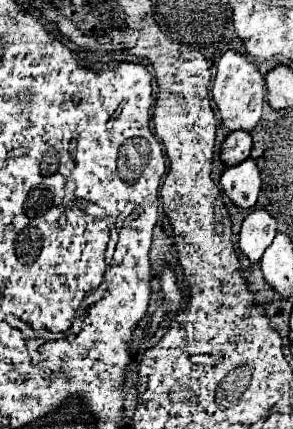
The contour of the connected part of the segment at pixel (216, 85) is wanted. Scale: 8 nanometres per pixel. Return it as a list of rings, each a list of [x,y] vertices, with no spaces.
[[[227,51],[219,65],[217,65],[217,75],[211,85],[211,97],[215,103],[215,109],[219,111],[221,125],[227,131],[253,131],[261,119],[263,103],[265,103],[265,79],[259,73],[259,69],[241,53]]]

